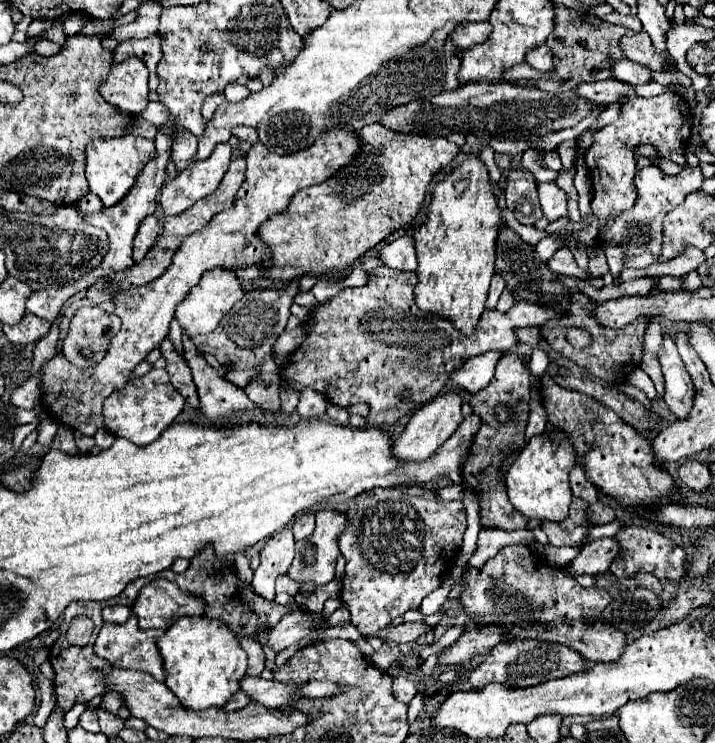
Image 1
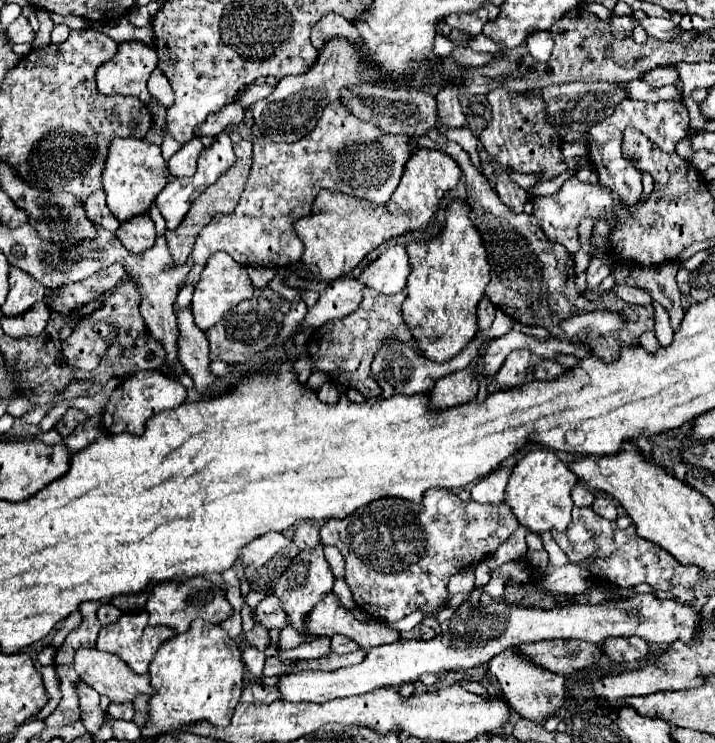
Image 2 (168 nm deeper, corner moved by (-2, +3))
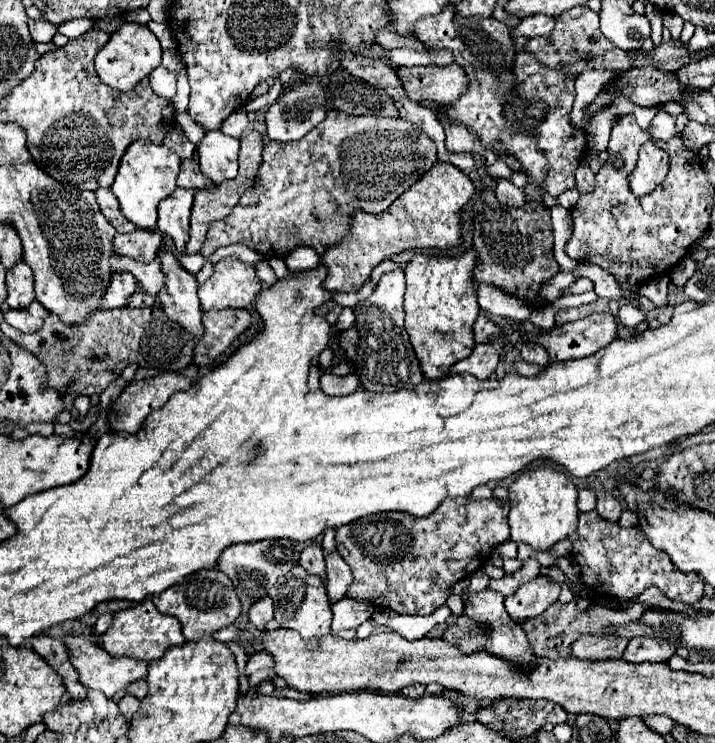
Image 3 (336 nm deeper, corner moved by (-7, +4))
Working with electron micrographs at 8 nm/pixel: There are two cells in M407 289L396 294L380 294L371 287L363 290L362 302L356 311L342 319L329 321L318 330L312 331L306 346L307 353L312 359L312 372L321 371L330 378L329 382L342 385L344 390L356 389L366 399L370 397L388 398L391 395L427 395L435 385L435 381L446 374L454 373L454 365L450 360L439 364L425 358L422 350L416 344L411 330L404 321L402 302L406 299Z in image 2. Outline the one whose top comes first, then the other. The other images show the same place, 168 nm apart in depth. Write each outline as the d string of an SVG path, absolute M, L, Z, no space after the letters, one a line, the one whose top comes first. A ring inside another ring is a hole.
M364 286L362 302L360 302L360 306L356 311L342 319L329 321L321 328L318 328L318 330L312 331L306 346L306 352L310 356L310 359L312 359L312 372L321 371L322 373L326 373L330 378L329 382L342 385L344 390L356 389L366 399L370 399L370 397L381 398L382 391L380 384L378 384L377 378L374 378L371 368L372 360L374 360L374 356L378 353L378 350L386 346L388 342L395 341L411 347L411 349L415 350L415 353L423 356L422 350L419 349L418 344L416 344L411 334L409 325L404 321L402 302L406 299L406 296L407 289L402 289L401 292L396 294L385 295L378 293L378 291L375 291L371 287Z
M390 341L386 346L380 348L372 360L372 372L377 378L382 391L381 398L388 398L391 395L427 395L435 385L435 381L446 374L454 373L454 365L450 360L439 364L429 358L415 353L411 347L395 341Z

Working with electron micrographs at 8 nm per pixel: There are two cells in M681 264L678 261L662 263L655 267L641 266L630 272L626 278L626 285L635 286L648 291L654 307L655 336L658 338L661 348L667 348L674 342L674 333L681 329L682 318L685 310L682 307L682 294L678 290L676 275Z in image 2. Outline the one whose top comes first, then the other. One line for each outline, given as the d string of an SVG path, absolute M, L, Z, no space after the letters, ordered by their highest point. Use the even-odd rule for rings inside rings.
M678 261L662 263L655 267L641 266L630 272L626 285L648 291L653 301L666 309L674 332L681 329L685 310L682 307L682 294L678 290L676 275L681 264Z
M652 301L654 307L655 336L661 348L667 348L674 342L674 331L669 321L668 312L657 301Z

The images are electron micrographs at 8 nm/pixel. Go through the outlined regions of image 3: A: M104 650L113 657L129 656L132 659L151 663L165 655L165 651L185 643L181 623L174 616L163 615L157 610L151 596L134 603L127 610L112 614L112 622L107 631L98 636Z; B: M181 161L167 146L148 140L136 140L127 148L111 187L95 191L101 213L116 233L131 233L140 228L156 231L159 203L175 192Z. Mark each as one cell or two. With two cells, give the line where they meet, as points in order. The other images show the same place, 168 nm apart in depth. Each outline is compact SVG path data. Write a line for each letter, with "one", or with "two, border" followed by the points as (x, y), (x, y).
A: one
B: two, border (110, 188), (118, 202), (119, 210), (130, 221), (141, 227)

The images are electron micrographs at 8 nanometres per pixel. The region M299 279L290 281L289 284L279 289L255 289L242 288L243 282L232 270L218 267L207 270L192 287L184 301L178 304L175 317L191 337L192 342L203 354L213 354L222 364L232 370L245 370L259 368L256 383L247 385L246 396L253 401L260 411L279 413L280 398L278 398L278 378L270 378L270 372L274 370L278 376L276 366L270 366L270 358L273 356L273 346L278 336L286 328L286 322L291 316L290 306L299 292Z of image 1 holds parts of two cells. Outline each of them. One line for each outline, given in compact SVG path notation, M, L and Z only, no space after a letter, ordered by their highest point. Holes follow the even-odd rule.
M224 267L204 272L198 284L192 287L184 301L178 304L175 310L175 317L178 319L182 331L186 331L191 338L212 332L218 327L222 317L234 307L234 304L243 299L246 288L242 288L240 285L244 284L238 276L232 270L224 269Z
M299 279L290 281L289 284L281 286L279 289L246 289L243 299L234 304L234 307L228 314L222 317L218 327L208 334L198 335L192 339L192 342L200 349L203 354L213 354L222 364L232 370L245 370L259 368L258 380L260 386L254 386L256 383L247 385L246 396L253 401L260 411L271 411L279 413L280 398L278 398L278 378L270 378L270 372L274 370L278 376L276 366L270 366L270 358L273 356L273 346L278 336L286 328L286 322L291 316L290 306L294 302L296 294L299 292Z

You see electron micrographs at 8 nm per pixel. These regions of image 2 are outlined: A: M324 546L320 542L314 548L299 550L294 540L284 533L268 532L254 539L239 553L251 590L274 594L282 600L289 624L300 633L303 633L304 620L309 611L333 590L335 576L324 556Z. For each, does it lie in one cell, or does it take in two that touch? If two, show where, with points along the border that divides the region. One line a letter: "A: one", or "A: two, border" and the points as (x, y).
A: two, border (299, 550), (270, 589), (271, 593)

